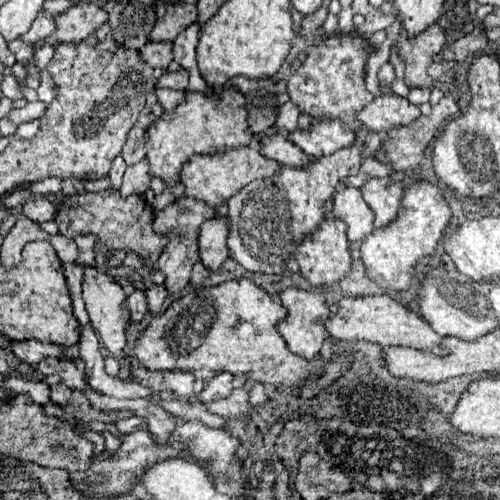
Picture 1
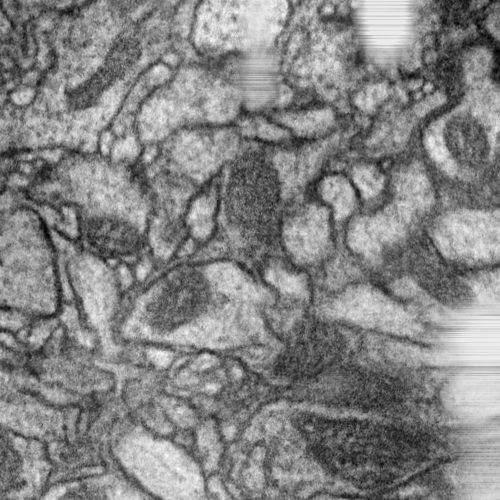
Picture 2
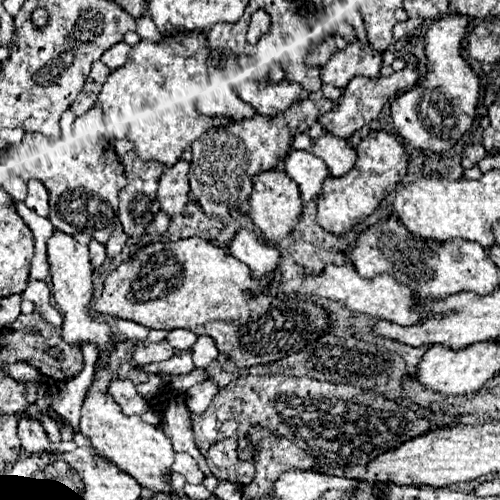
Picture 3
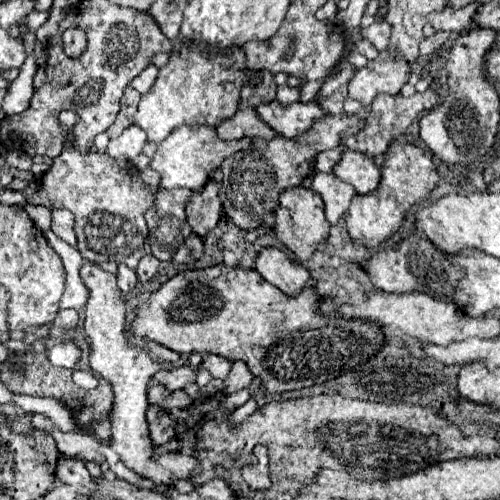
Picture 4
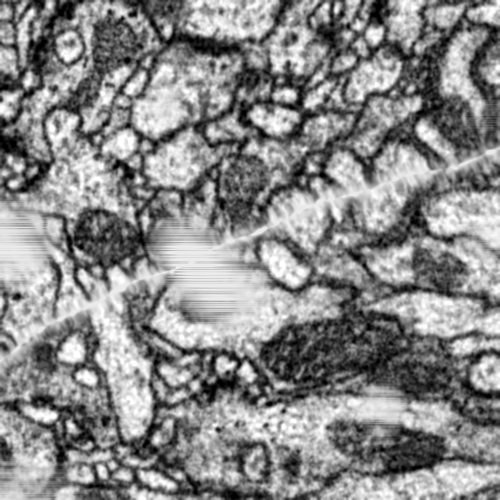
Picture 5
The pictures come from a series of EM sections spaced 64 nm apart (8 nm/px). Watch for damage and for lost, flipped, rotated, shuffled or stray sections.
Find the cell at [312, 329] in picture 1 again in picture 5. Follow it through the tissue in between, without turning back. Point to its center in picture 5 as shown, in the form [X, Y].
[281, 263]

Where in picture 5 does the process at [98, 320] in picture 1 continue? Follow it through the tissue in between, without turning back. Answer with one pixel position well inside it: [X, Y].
[129, 364]

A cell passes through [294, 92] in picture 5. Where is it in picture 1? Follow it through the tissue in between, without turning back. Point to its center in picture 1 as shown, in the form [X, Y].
[287, 120]

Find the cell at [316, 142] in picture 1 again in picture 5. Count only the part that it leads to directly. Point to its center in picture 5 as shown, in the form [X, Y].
[276, 122]

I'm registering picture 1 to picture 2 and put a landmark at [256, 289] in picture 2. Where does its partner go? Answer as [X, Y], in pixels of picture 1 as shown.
[273, 308]

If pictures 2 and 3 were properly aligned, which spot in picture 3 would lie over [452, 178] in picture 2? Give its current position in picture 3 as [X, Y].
[422, 154]

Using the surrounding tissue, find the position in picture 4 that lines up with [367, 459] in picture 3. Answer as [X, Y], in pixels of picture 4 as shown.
[402, 479]

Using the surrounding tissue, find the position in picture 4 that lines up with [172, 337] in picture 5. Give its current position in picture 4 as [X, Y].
[166, 340]

